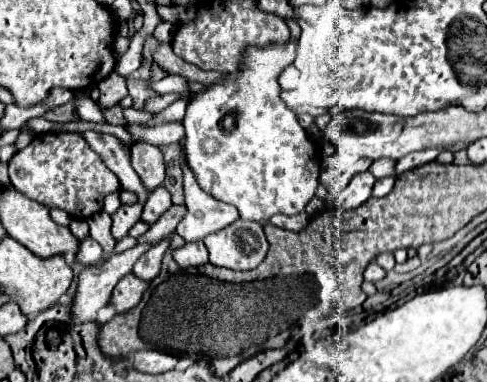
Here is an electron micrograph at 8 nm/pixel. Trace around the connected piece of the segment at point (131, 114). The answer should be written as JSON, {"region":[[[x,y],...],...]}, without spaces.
{"region":[[[127,108],[127,110],[123,110],[123,116],[131,124],[147,124],[149,120],[153,120],[155,114],[145,112],[145,110],[137,110],[137,108]]]}

